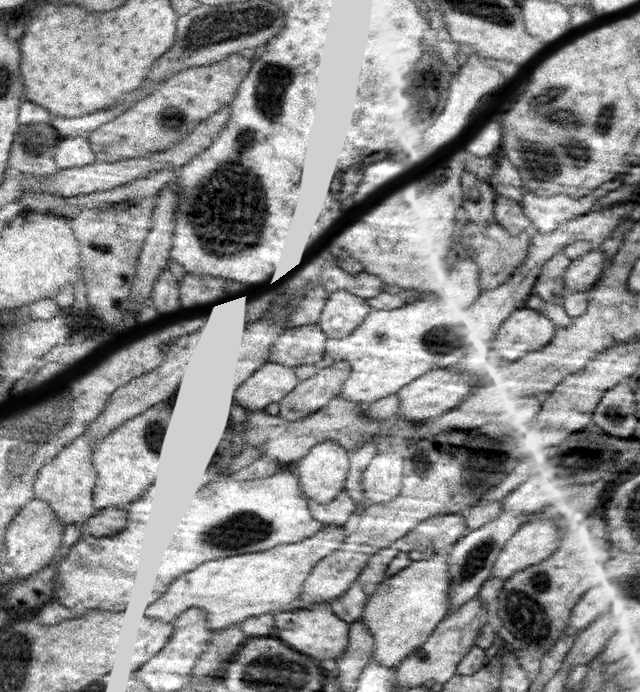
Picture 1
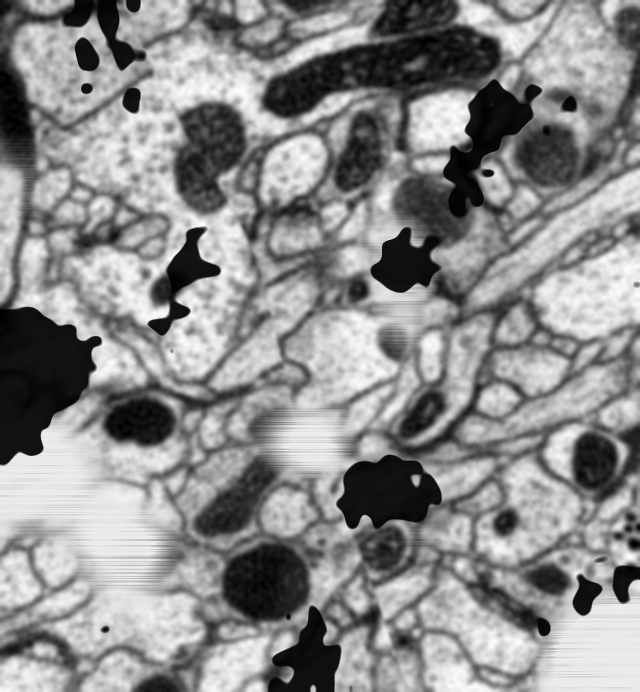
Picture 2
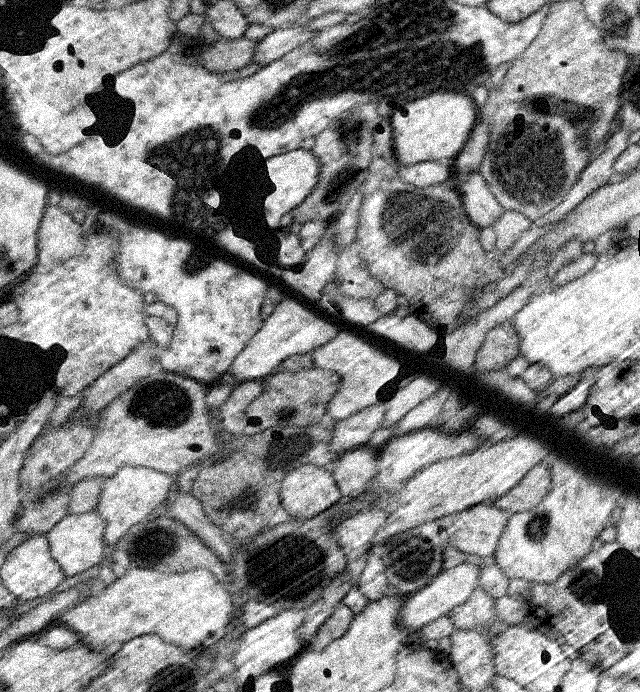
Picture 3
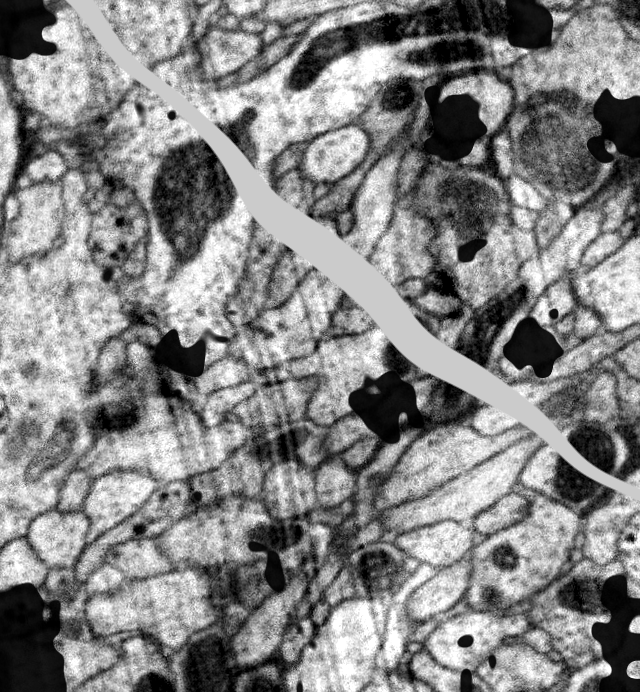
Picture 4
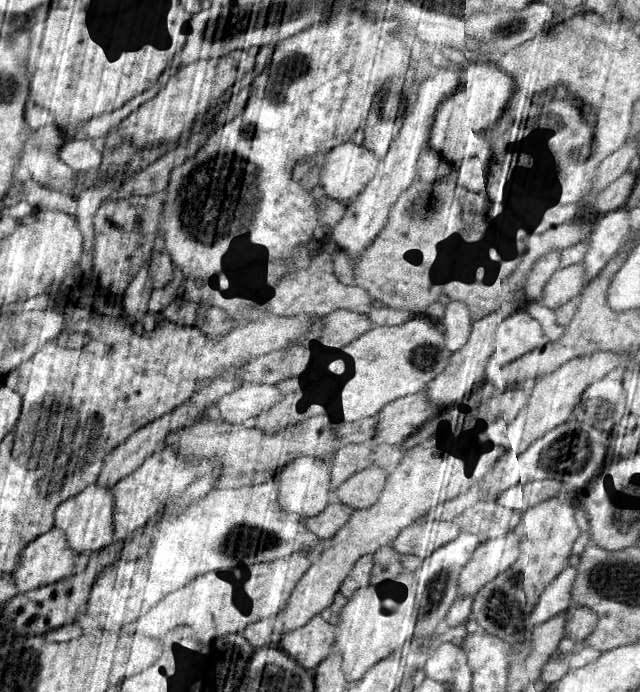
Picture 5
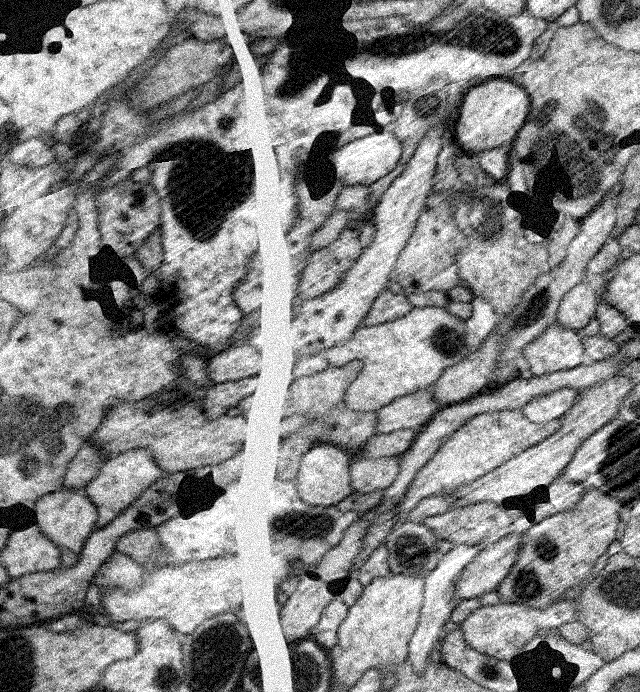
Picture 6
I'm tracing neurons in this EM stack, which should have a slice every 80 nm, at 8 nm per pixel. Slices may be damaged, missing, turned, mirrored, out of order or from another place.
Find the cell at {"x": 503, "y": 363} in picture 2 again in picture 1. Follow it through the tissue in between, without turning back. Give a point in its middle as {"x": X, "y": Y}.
{"x": 529, "y": 330}

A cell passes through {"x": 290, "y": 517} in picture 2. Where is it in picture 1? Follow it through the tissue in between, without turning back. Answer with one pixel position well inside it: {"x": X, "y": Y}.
{"x": 323, "y": 473}

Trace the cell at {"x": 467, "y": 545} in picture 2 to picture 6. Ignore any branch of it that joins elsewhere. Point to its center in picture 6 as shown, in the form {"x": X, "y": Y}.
{"x": 483, "y": 525}

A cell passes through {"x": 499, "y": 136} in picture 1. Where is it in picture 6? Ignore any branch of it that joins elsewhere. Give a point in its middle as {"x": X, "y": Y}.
{"x": 497, "y": 163}

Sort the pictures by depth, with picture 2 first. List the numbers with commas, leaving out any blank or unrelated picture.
2, 3, 4, 6, 5, 1

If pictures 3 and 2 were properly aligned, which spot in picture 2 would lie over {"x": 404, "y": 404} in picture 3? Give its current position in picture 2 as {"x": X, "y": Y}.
{"x": 371, "y": 404}

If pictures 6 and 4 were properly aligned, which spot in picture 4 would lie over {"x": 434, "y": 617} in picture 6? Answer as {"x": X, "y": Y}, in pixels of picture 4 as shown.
{"x": 402, "y": 634}

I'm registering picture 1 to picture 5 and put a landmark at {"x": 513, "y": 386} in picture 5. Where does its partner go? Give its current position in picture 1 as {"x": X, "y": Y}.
{"x": 524, "y": 387}

